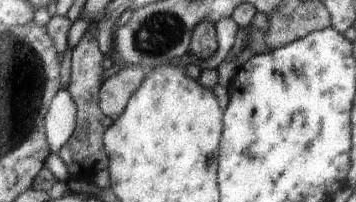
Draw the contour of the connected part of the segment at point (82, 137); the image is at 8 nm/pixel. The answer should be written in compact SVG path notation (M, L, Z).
M86 31L80 42L73 48L71 63L72 74L68 92L77 108L75 131L72 138L57 152L57 155L68 165L73 178L88 179L89 175L100 172L110 166L110 157L103 145L103 136L114 121L103 109L98 108L98 88L100 88L100 62L102 62L99 41Z

